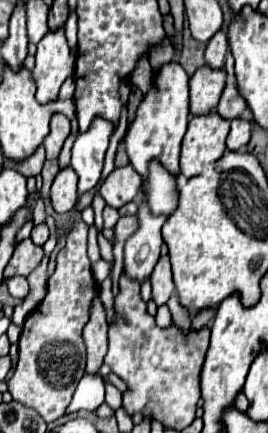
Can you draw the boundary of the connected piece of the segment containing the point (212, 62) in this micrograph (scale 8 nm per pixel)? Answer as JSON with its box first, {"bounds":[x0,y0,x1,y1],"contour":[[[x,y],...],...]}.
{"bounds":[205,30,227,68],"contour":[[[219,30],[211,42],[207,44],[207,50],[205,50],[205,60],[209,66],[215,66],[215,68],[223,68],[223,58],[225,58],[225,52],[227,52],[227,34],[225,30]]]}

